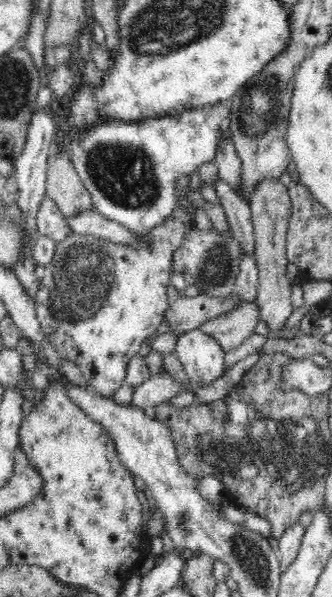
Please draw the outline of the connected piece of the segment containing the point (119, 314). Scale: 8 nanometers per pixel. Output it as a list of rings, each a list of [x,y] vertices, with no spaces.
[[[177,205],[177,209],[171,213],[171,217],[169,217],[163,225],[153,227],[149,233],[143,233],[143,235],[137,234],[137,238],[141,240],[141,243],[139,243],[137,247],[126,245],[126,243],[107,241],[96,237],[96,235],[71,233],[67,235],[67,238],[63,239],[63,241],[56,244],[54,259],[47,266],[42,268],[40,294],[36,298],[36,310],[38,321],[41,323],[41,328],[43,329],[44,343],[49,342],[53,344],[62,359],[74,361],[81,370],[83,377],[85,377],[87,385],[100,396],[111,398],[114,393],[125,384],[124,379],[125,375],[127,375],[127,363],[129,363],[131,358],[138,355],[141,344],[147,341],[152,333],[154,333],[165,320],[165,311],[170,307],[171,301],[167,298],[167,290],[170,286],[172,256],[176,250],[179,250],[184,240],[185,233],[191,225],[193,225],[192,217],[185,212],[181,205]]]

